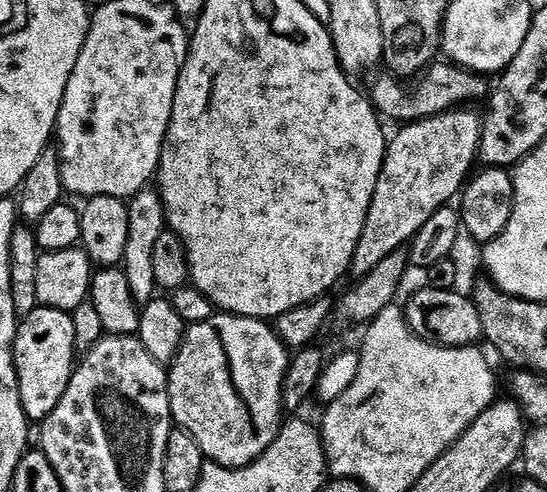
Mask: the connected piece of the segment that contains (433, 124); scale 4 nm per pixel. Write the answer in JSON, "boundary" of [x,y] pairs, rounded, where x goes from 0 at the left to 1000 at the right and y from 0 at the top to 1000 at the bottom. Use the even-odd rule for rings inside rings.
{"boundary":[[[826,222],[810,234],[793,234],[788,242],[770,242],[764,250],[733,256],[731,268],[720,278],[715,276],[702,317],[702,352],[695,358],[695,374],[689,376],[687,396],[680,402],[678,435],[673,441],[673,461],[678,465],[667,467],[651,508],[647,551],[653,551],[653,561],[664,563],[686,547],[686,541],[717,508],[742,494],[739,478],[744,482],[761,478],[770,455],[786,449],[799,427],[824,415],[828,411],[824,404],[830,400],[834,404],[843,394],[857,362],[856,346],[861,343],[863,329],[868,333],[874,323],[879,252],[879,236],[876,232],[870,236],[863,222]],[[684,494],[702,494],[702,502],[687,510]]]}

